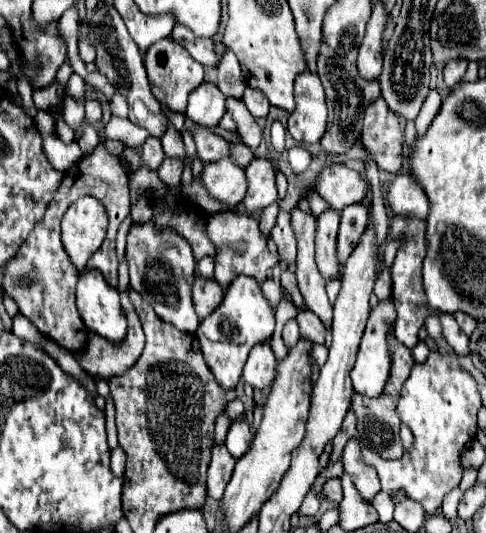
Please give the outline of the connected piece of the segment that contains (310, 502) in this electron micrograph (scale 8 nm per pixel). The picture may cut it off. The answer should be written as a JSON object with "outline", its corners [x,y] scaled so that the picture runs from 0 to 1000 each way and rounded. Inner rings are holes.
{"outline":[[[638,921],[634,929],[630,929],[630,936],[626,936],[626,944],[621,944],[621,951],[617,951],[617,966],[626,966],[626,970],[646,970],[650,962],[654,962],[654,951],[658,951],[658,936],[650,932],[650,925],[646,921]]]}

